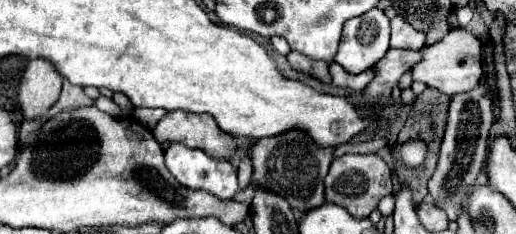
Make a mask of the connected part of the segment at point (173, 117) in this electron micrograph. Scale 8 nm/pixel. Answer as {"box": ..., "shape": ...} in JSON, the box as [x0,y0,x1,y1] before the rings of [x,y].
{"box":[152,110,238,158],"shape":[[[176,110],[166,114],[152,132],[160,144],[182,142],[190,148],[206,150],[216,158],[230,158],[238,148],[232,136],[222,132],[208,114],[186,114]]]}

